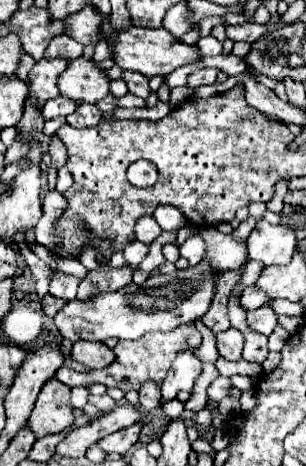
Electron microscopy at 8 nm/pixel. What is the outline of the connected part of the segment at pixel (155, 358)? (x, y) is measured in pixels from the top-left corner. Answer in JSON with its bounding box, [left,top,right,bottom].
[57,323,201,391]

